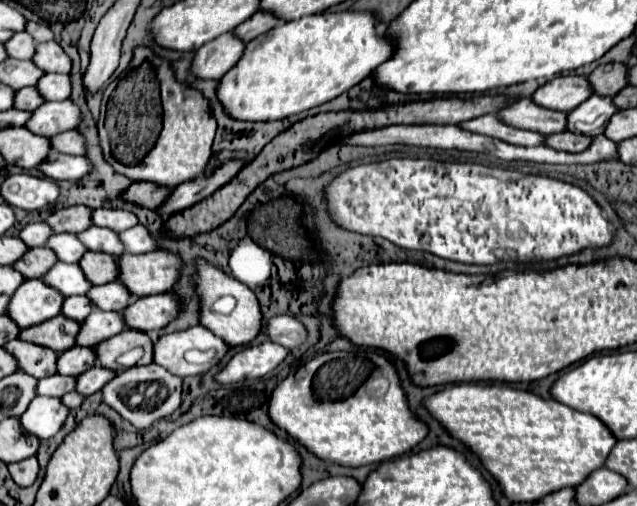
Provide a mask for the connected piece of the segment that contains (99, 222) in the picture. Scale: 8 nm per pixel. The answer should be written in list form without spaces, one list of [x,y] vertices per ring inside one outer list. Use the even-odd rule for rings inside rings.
[[[99,208],[93,212],[93,224],[95,226],[105,226],[117,232],[123,232],[127,228],[133,228],[139,224],[137,216],[127,210],[115,210],[115,208]]]

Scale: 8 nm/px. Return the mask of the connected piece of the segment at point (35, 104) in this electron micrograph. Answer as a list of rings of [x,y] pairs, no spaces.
[[[21,88],[17,90],[15,94],[15,108],[19,110],[29,110],[33,112],[35,108],[39,108],[39,104],[43,104],[43,96],[39,96],[39,90],[37,88]]]

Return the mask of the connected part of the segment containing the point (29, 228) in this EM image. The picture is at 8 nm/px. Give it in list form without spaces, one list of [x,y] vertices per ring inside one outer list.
[[[35,222],[35,224],[27,224],[21,232],[19,232],[19,238],[29,246],[29,248],[35,248],[35,246],[45,246],[47,240],[53,236],[55,232],[51,232],[51,226],[47,226],[45,222]]]

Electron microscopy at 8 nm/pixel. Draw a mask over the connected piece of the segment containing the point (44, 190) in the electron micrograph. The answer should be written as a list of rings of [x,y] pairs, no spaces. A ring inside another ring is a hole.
[[[13,174],[1,184],[1,194],[11,206],[33,212],[53,204],[59,198],[59,186],[43,176]]]

